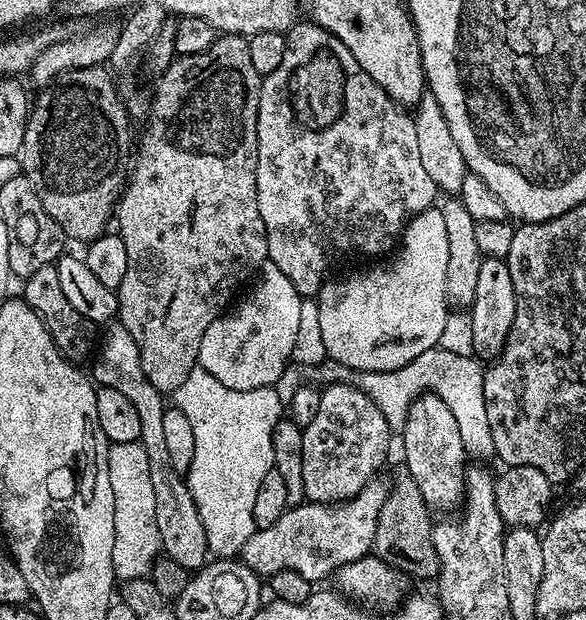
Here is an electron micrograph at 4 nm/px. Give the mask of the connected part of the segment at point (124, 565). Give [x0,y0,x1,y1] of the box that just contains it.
[107,442,161,582]

